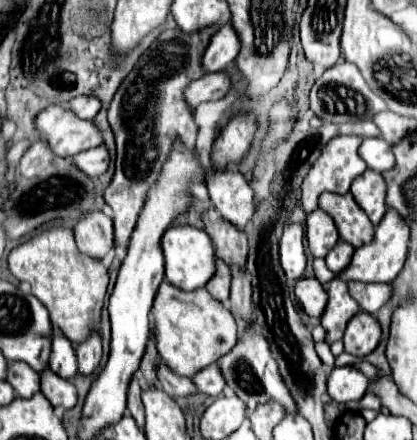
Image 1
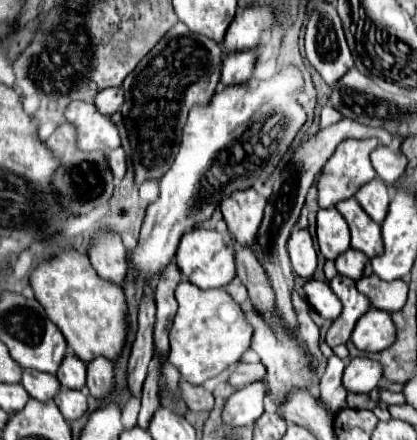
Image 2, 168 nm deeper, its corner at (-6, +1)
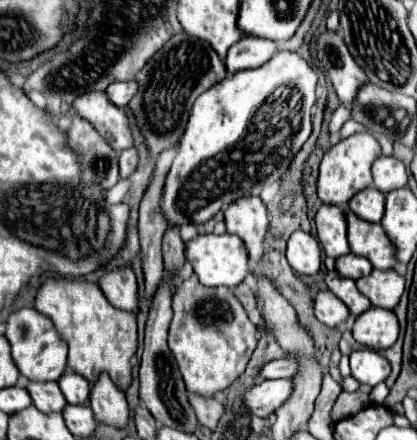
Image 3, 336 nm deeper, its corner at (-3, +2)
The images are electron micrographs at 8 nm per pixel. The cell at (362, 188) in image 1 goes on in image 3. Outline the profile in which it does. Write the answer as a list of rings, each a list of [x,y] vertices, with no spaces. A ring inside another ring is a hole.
[[[370,186],[352,198],[348,202],[348,208],[366,222],[380,222],[384,214],[384,194]]]

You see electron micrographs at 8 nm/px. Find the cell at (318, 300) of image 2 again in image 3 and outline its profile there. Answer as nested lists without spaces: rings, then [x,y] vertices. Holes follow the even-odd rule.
[[[320,292],[316,298],[314,298],[314,310],[316,310],[316,318],[326,324],[326,326],[338,326],[342,322],[348,320],[350,312],[348,312],[348,306],[340,300],[336,300],[336,296],[332,296],[332,292]]]

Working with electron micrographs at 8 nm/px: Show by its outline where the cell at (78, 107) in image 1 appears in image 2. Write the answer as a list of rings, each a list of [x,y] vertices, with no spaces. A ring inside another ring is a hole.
[[[115,87],[115,89],[103,89],[95,95],[93,99],[95,107],[99,113],[105,113],[105,115],[113,115],[115,111],[119,111],[121,103],[123,103],[123,89],[121,87]]]

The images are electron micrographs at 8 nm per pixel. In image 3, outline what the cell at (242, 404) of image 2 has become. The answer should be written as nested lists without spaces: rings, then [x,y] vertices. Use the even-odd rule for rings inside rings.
[[[264,380],[244,396],[248,410],[260,418],[276,412],[292,394],[292,380]]]

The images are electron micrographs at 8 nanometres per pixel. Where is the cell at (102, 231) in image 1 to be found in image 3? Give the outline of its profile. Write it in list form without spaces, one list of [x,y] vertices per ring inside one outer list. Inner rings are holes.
[[[132,268],[106,272],[100,278],[100,288],[114,308],[138,314],[138,284]]]

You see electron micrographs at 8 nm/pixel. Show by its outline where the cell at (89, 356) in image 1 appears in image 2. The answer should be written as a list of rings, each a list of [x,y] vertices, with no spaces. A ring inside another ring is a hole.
[[[95,357],[87,363],[87,387],[93,397],[105,397],[113,387],[113,363],[107,357]]]

